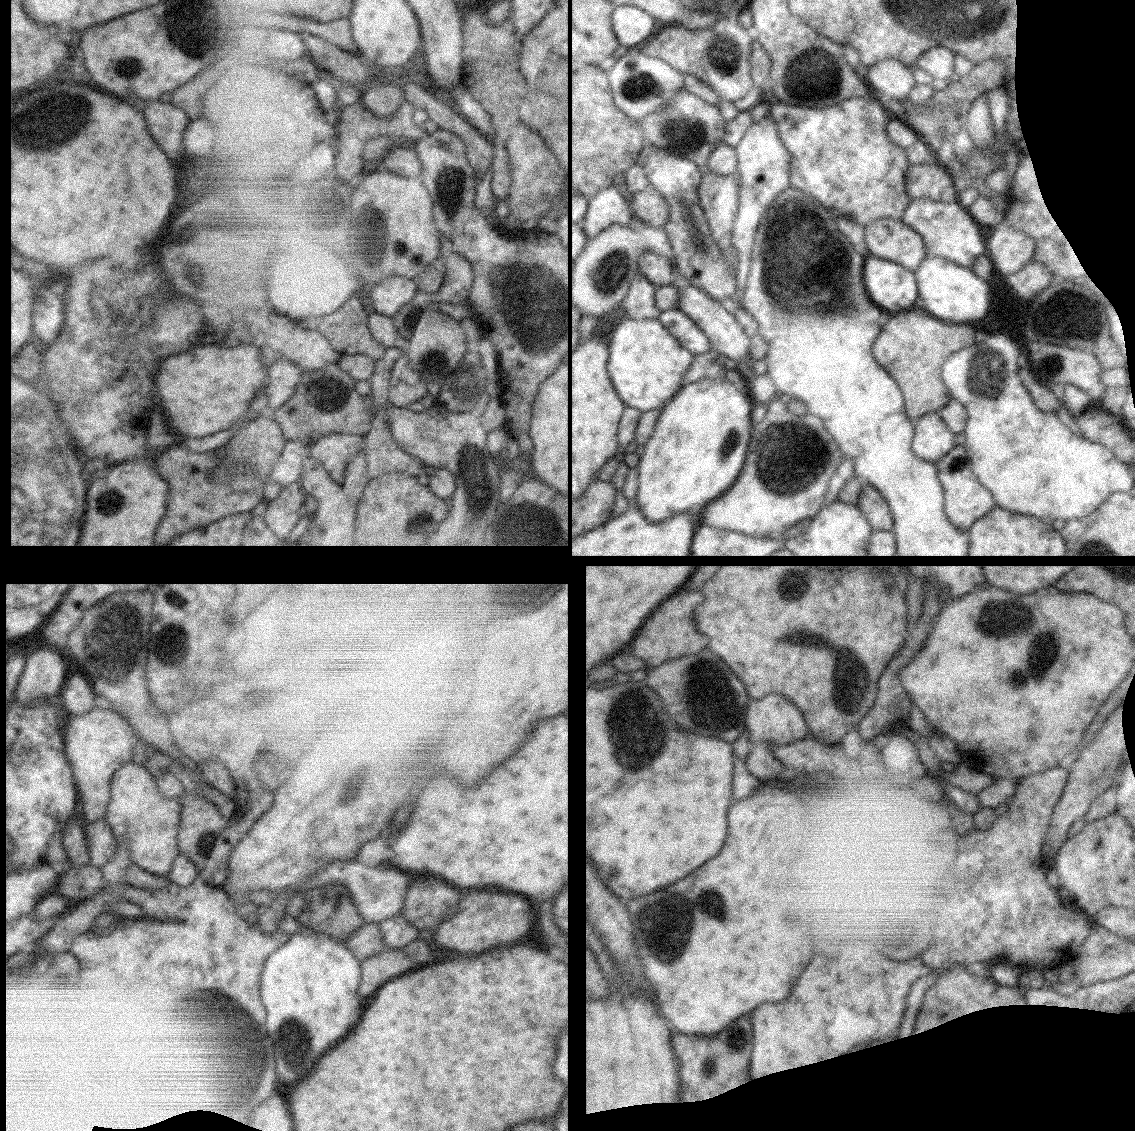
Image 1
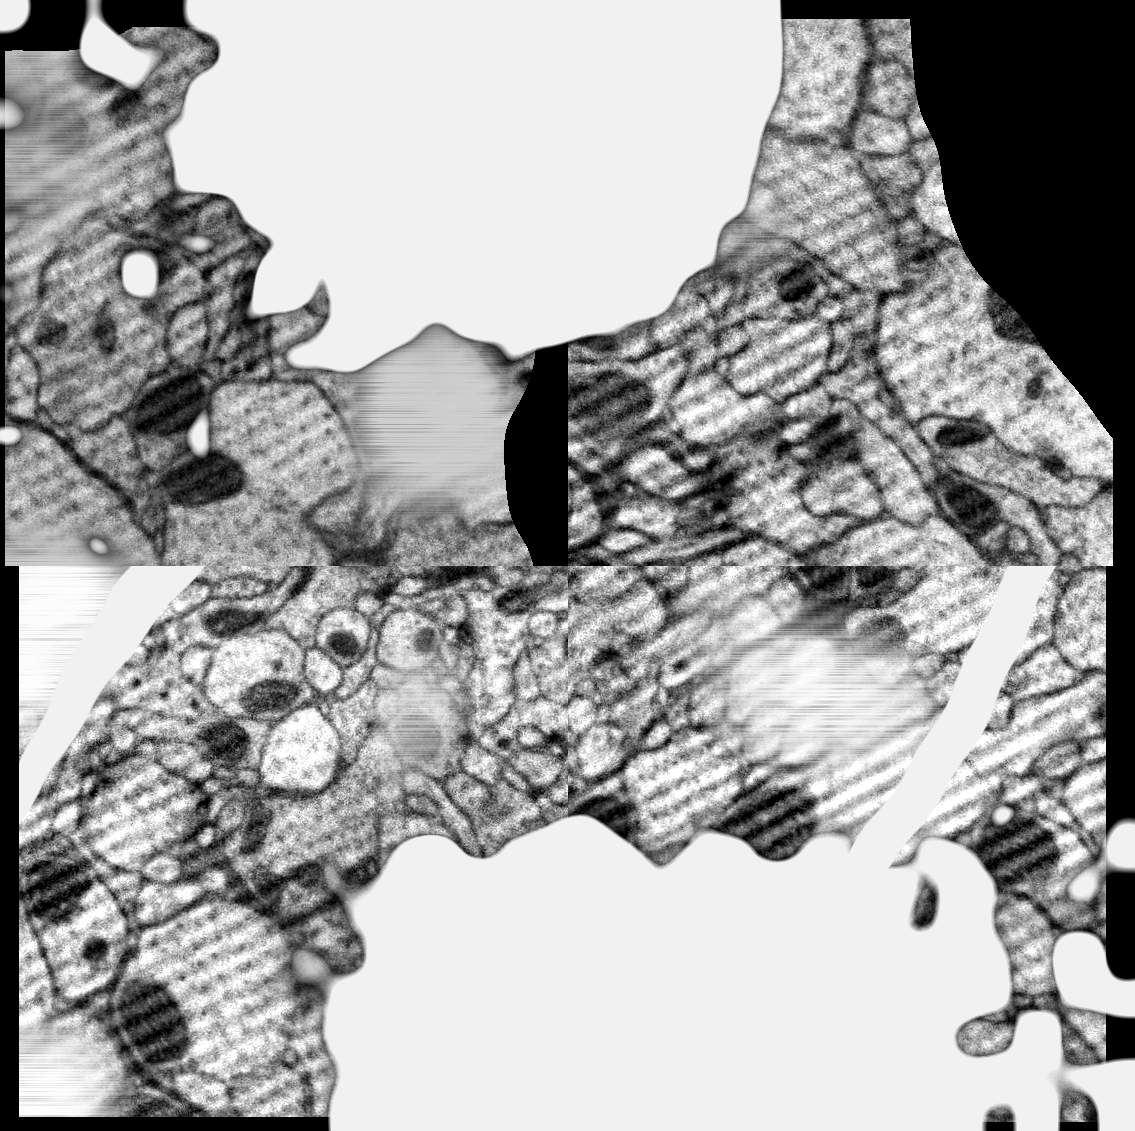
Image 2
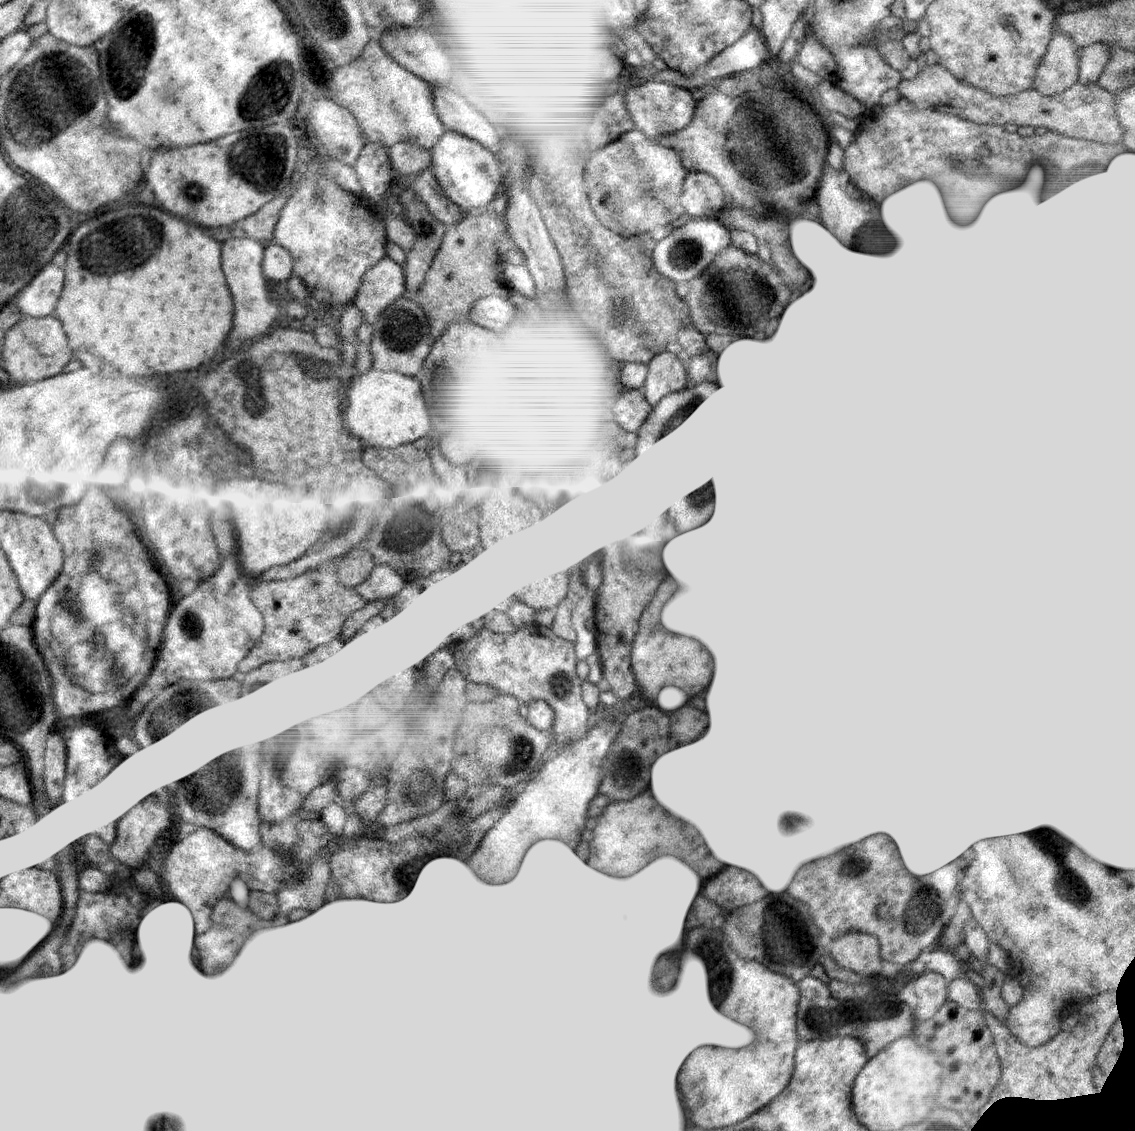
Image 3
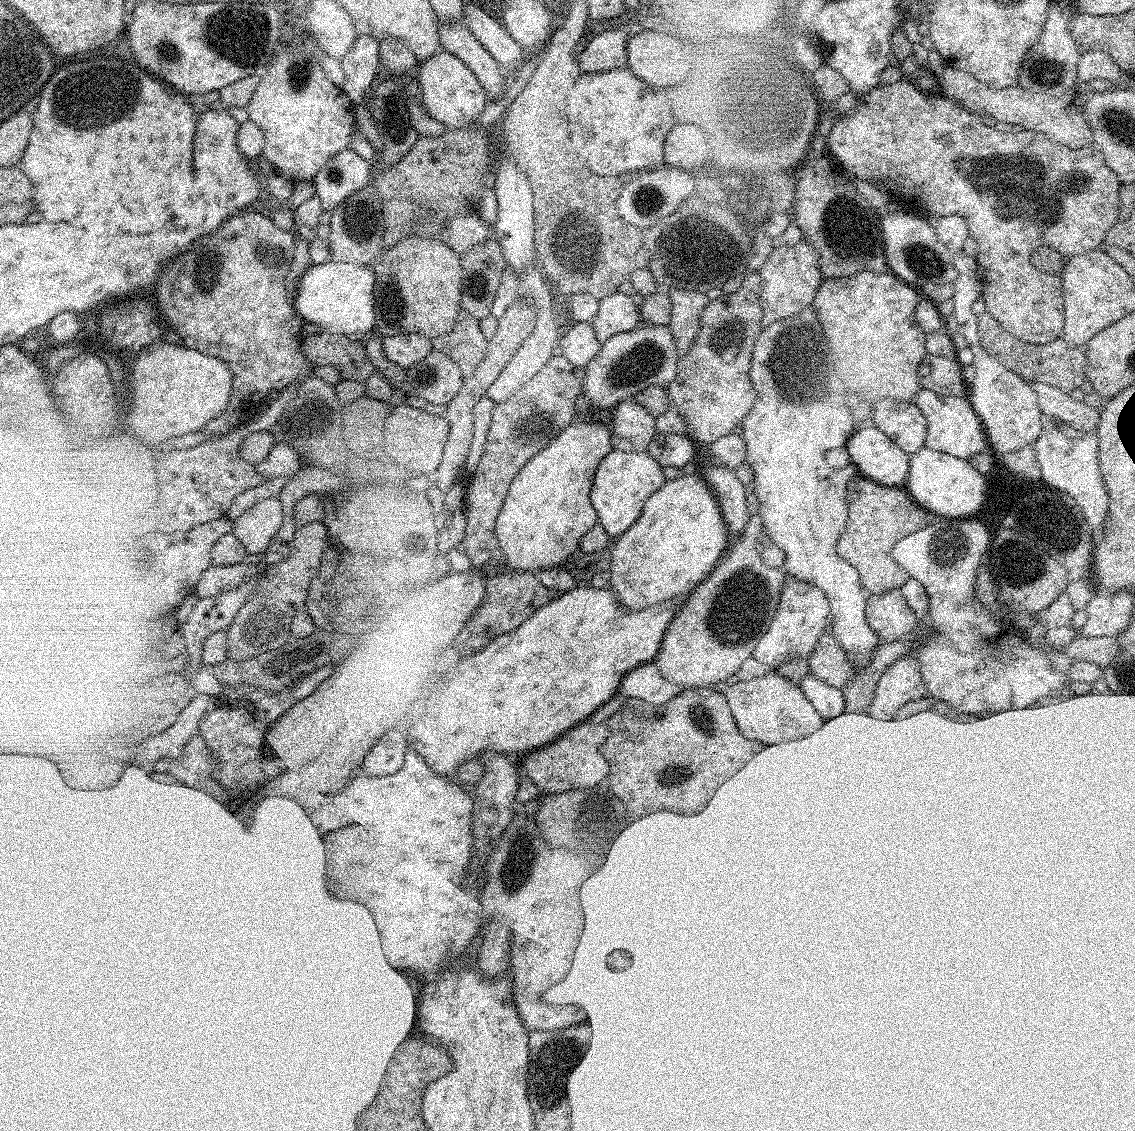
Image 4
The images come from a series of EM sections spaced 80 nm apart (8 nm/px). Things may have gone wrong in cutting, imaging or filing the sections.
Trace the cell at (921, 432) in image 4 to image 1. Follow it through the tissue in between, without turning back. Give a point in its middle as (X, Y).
(889, 239)

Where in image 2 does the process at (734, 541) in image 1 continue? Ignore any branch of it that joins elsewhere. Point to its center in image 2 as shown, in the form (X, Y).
(21, 401)

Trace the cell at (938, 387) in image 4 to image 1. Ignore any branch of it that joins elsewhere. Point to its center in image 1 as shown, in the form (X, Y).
(934, 182)

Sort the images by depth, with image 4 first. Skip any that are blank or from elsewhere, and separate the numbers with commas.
4, 3, 2, 1

